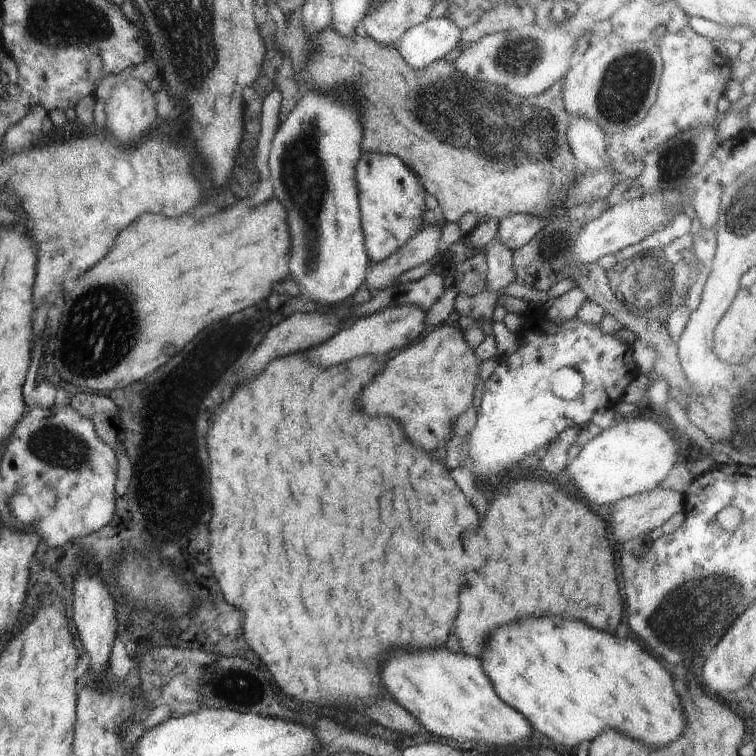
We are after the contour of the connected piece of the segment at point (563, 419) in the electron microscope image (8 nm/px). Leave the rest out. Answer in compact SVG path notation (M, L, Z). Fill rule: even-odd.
M575 317L555 328L556 332L552 334L540 328L530 330L522 339L522 344L516 346L516 350L501 357L499 365L484 382L482 400L477 410L478 422L468 434L468 442L466 442L468 456L462 464L462 468L470 472L474 480L478 480L478 484L486 484L486 480L494 480L494 476L506 476L510 468L514 468L526 456L534 454L536 448L542 448L542 446L547 448L550 442L556 440L558 434L564 432L566 428L570 426L581 428L583 424L590 422L598 408L616 409L619 402L623 400L626 384L630 384L630 380L638 376L638 372L630 372L630 368L626 368L626 352L630 352L630 348L626 348L628 344L622 344L621 339L614 340L614 338L618 339L614 335L602 336L605 334L600 332L598 325L590 325ZM573 366L582 374L582 392L571 400L566 400L553 392L551 383L556 372Z

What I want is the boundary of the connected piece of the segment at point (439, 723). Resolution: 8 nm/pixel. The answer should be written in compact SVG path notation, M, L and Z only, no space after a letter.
M446 648L432 650L432 654L400 652L392 654L386 664L382 664L382 680L392 698L414 714L420 726L439 740L508 748L532 736L530 722L516 708L498 698L478 658L452 654L446 652Z

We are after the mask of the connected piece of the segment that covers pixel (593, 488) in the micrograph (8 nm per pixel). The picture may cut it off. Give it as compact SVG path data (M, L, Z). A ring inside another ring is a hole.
M619 418L616 424L602 431L580 448L580 454L566 466L566 474L574 482L574 486L582 492L582 496L592 504L614 504L620 499L648 492L668 476L670 469L676 464L677 441L658 421L650 418L632 418L631 421Z

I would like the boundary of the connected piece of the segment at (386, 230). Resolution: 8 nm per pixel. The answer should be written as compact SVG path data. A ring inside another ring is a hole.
M362 152L356 164L356 186L367 256L372 263L380 262L420 232L427 192L398 156L379 152Z

